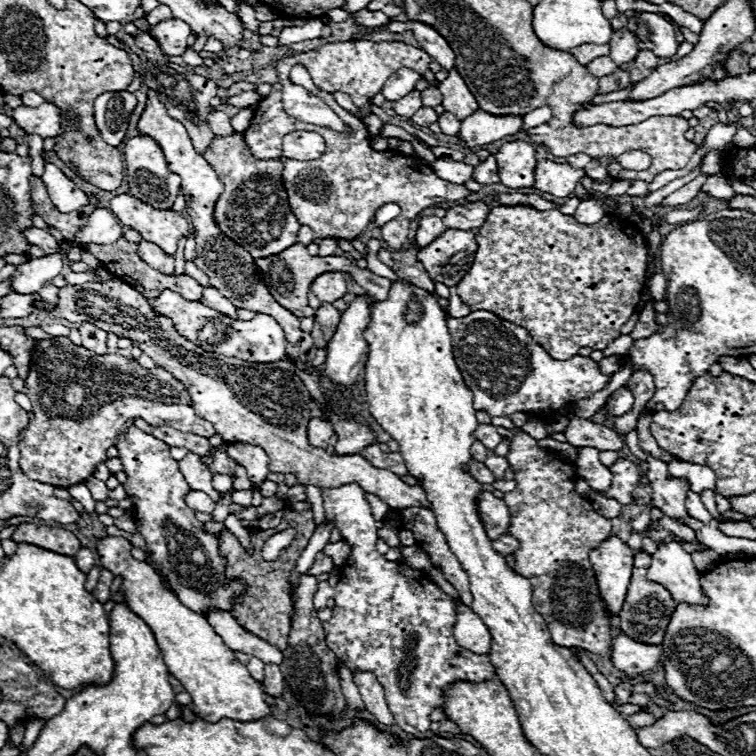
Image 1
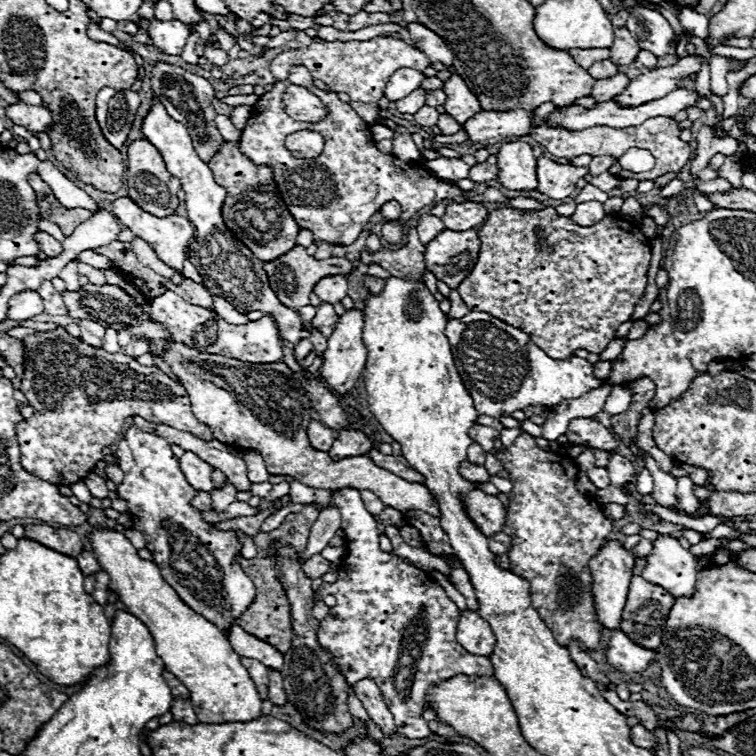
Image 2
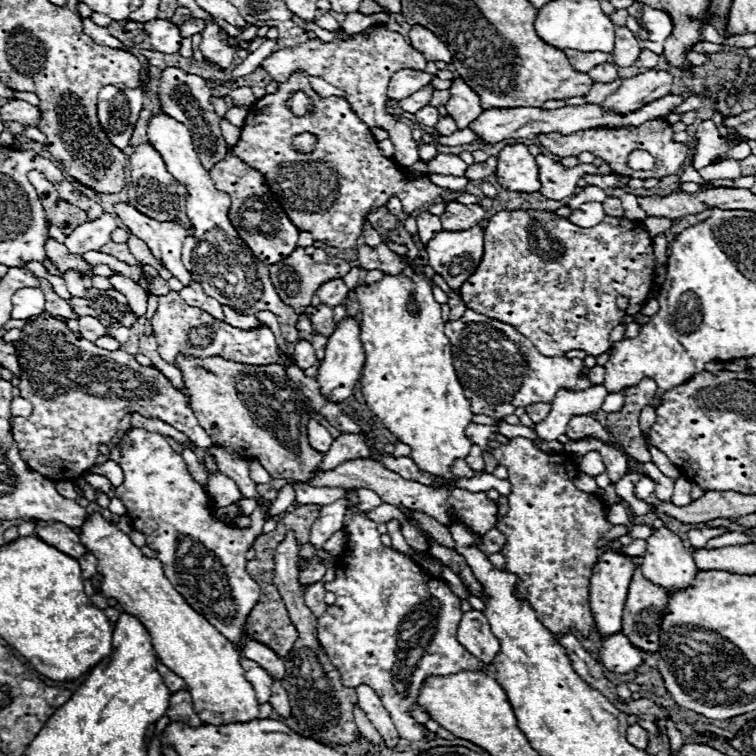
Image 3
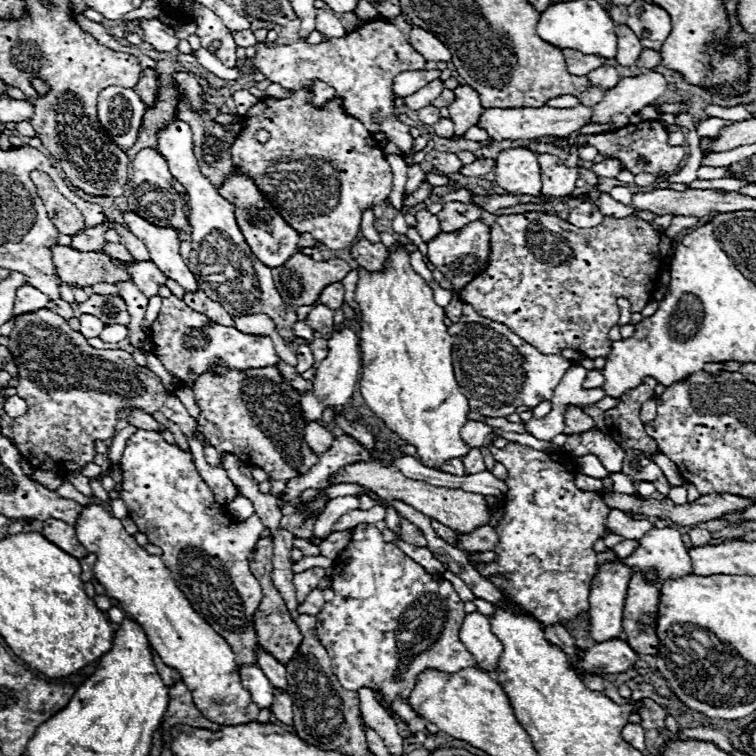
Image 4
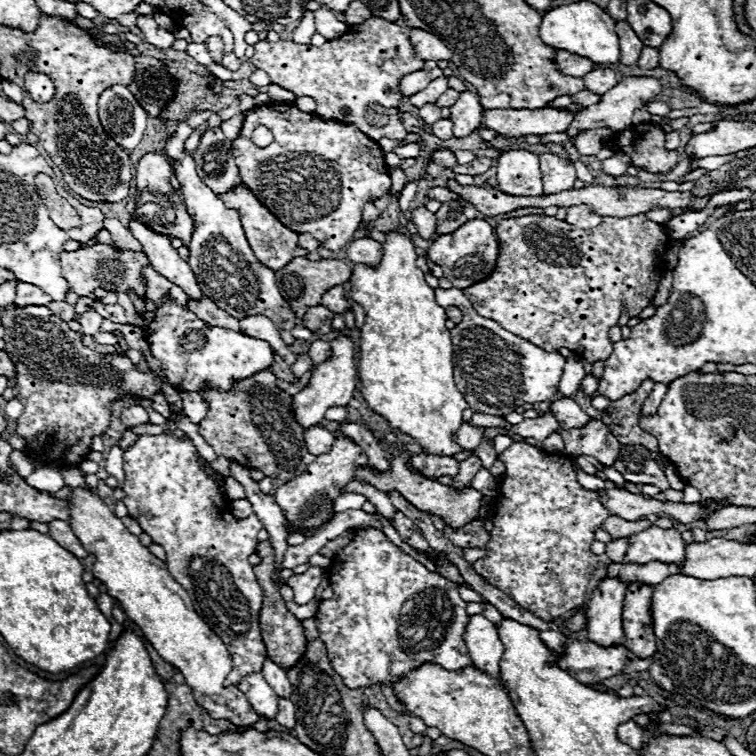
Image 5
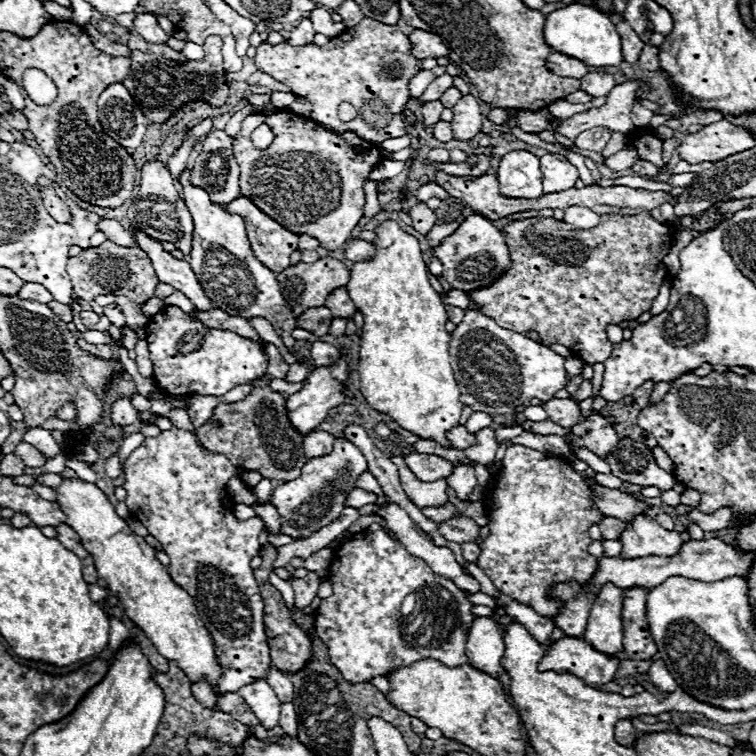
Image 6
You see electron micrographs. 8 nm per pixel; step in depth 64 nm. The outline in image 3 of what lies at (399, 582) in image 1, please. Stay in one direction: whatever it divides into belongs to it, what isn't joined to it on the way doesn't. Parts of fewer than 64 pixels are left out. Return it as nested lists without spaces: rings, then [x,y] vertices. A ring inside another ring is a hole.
[[[350,492],[346,498],[348,498],[350,502],[354,502],[354,506],[346,512],[346,522],[344,522],[344,530],[346,530],[346,534],[348,534],[346,552],[342,552],[342,566],[344,566],[344,568],[336,568],[336,578],[334,578],[332,582],[324,584],[324,588],[326,588],[328,592],[334,592],[334,594],[336,594],[336,602],[338,602],[336,606],[342,608],[342,610],[334,610],[332,606],[328,606],[328,608],[330,608],[332,612],[336,612],[336,614],[328,614],[328,612],[324,612],[324,614],[318,618],[318,626],[316,626],[318,642],[322,644],[322,648],[326,650],[326,654],[330,656],[330,660],[332,660],[334,668],[338,670],[338,674],[340,674],[344,686],[348,686],[348,688],[358,688],[360,684],[368,684],[368,686],[372,686],[372,688],[376,690],[376,694],[382,698],[382,704],[386,706],[386,710],[388,710],[388,714],[390,714],[390,718],[392,718],[392,722],[394,722],[394,726],[396,726],[400,738],[406,738],[406,740],[422,740],[422,732],[424,732],[424,728],[422,728],[420,724],[416,724],[414,718],[412,718],[406,710],[412,708],[412,706],[416,704],[420,684],[426,680],[426,676],[450,676],[450,674],[456,674],[456,672],[460,672],[460,670],[484,670],[486,666],[484,666],[476,656],[472,656],[470,652],[466,652],[464,646],[456,640],[456,630],[458,630],[458,624],[460,624],[460,620],[462,620],[460,598],[448,588],[448,584],[446,584],[444,580],[438,580],[438,578],[430,576],[430,574],[424,572],[412,558],[408,558],[408,556],[402,554],[402,552],[392,550],[392,546],[384,546],[384,544],[382,544],[382,540],[380,540],[380,532],[376,530],[376,522],[364,518],[364,512],[358,510],[358,496],[356,496],[356,492]]]

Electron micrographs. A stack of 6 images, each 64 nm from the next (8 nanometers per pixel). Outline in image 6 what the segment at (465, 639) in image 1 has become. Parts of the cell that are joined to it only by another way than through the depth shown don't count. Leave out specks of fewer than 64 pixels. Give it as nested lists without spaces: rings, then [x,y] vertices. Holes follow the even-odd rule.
[[[484,616],[476,618],[472,622],[470,636],[466,640],[468,664],[490,676],[500,678],[500,674],[504,674],[500,662],[504,652],[506,652],[506,644],[498,624],[492,618],[484,618]]]

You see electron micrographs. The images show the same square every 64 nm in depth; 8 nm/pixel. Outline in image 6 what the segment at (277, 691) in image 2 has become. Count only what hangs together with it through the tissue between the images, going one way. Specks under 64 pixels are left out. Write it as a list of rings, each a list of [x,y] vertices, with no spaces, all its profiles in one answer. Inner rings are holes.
[[[282,704],[282,712],[280,712],[280,728],[286,732],[286,736],[296,738],[296,730],[298,730],[298,716],[292,704]]]

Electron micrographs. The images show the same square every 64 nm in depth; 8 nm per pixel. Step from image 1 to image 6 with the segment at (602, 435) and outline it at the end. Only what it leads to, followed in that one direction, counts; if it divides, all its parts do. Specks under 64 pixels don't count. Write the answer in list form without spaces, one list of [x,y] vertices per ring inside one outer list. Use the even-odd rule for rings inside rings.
[[[552,398],[544,404],[544,410],[548,412],[548,420],[562,426],[562,428],[572,428],[574,424],[580,424],[584,418],[580,416],[578,404],[574,404],[570,398]]]

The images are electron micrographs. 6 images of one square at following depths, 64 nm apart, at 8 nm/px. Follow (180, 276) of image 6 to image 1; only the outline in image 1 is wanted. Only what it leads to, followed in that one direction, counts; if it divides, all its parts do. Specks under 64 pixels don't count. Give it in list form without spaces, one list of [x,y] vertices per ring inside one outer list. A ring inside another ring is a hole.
[[[130,194],[112,198],[110,210],[122,224],[134,228],[144,240],[160,246],[170,256],[176,254],[178,240],[190,234],[190,224],[180,214],[172,210],[154,210]]]

